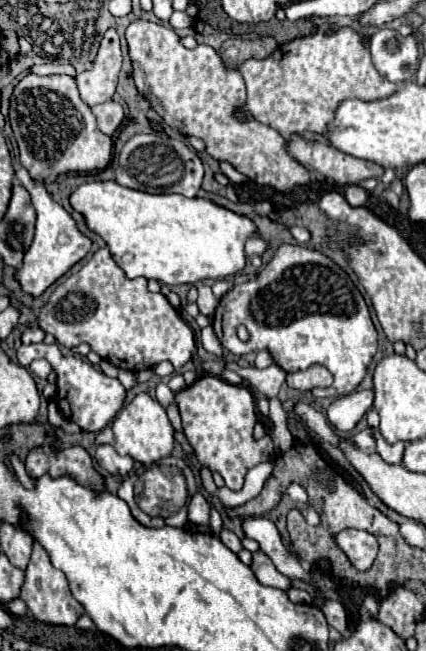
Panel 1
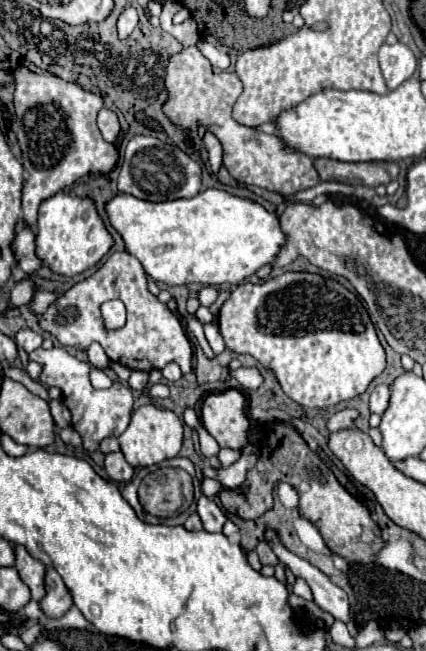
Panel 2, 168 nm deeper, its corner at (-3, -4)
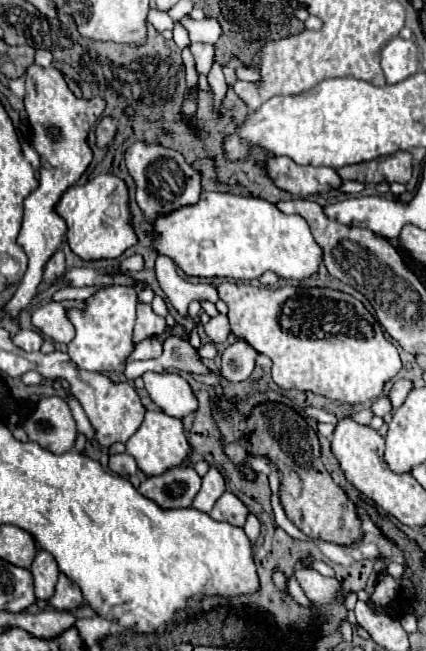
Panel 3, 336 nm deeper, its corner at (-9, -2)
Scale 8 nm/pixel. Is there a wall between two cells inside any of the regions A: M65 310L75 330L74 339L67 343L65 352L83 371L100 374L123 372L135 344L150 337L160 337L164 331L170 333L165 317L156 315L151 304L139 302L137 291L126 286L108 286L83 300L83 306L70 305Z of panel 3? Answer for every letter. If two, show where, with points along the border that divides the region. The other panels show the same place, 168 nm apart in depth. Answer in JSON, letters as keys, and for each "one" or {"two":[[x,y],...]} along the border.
{"A":{"two":[[138,301],[132,332],[134,344]]}}

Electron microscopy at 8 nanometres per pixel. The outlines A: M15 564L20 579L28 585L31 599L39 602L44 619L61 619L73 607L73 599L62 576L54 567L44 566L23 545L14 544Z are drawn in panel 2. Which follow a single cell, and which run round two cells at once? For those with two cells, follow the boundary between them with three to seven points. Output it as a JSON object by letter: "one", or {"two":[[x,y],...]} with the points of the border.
{"A":{"two":[[47,566],[43,578],[44,593],[39,602]]}}

